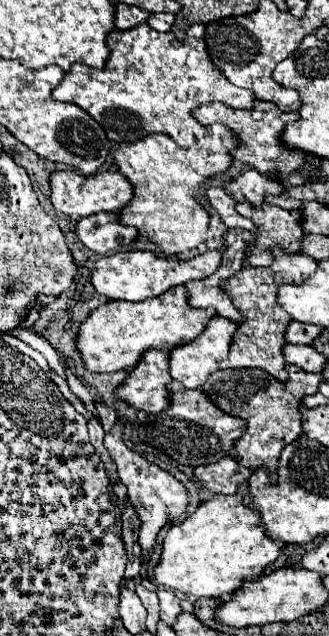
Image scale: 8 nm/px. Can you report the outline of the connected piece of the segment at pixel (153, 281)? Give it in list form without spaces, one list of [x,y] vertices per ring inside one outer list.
[[[119,251],[107,257],[101,257],[97,261],[97,267],[93,271],[93,287],[97,293],[109,297],[109,299],[123,299],[123,301],[143,301],[149,297],[159,297],[171,287],[195,281],[195,279],[205,279],[217,271],[221,265],[223,251],[207,251],[205,255],[199,255],[195,259],[171,259],[165,257],[163,253],[153,253],[153,251]]]

